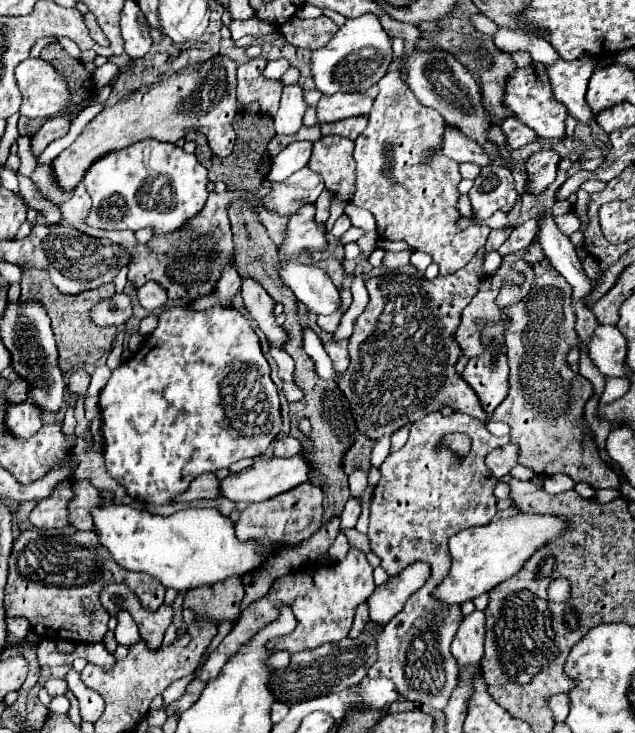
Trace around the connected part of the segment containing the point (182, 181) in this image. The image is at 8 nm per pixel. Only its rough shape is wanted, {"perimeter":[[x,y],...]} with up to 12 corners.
{"perimeter":[[154,138],[84,174],[90,226],[180,230],[208,170]]}

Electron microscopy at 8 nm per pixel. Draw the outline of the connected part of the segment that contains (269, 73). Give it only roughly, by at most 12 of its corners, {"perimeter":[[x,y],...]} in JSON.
{"perimeter":[[272,60],[263,74],[266,78],[280,79],[290,62]]}

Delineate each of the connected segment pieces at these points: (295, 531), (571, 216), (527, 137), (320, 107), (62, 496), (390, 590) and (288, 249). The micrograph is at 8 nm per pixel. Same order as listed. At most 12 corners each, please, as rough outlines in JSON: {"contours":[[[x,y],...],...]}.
{"contours":[[[304,482],[250,504],[240,540],[292,546],[322,520],[322,488]],[[574,210],[554,216],[554,222],[566,236],[580,228]],[[516,116],[502,122],[510,150],[536,138],[530,126]],[[366,94],[322,96],[316,104],[318,124],[350,116],[368,116]],[[72,480],[54,486],[36,500],[30,526],[38,530],[70,526]],[[414,562],[368,598],[370,620],[390,622],[430,578]],[[302,204],[286,224],[280,254],[328,250],[316,206]]]}

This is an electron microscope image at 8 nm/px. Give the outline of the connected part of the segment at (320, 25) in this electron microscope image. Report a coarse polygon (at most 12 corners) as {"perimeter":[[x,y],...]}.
{"perimeter":[[326,16],[292,18],[286,42],[318,50],[338,32]]}

